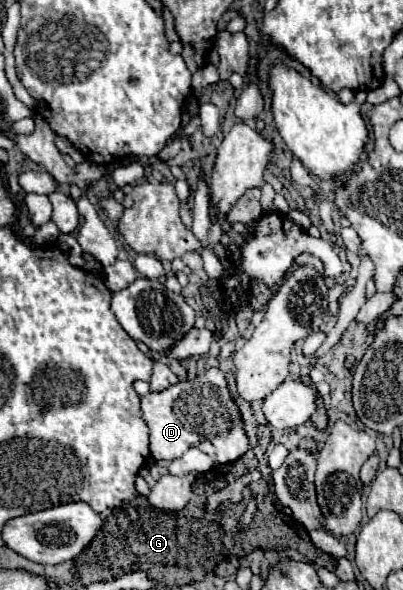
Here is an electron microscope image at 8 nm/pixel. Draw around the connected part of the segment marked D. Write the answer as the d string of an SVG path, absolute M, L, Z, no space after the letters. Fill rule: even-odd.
M215 366L199 374L195 380L177 382L163 392L151 392L141 398L141 410L151 430L151 456L155 460L181 458L191 446L197 446L205 438L215 446L219 464L233 462L251 448L243 418L231 398L225 372Z

